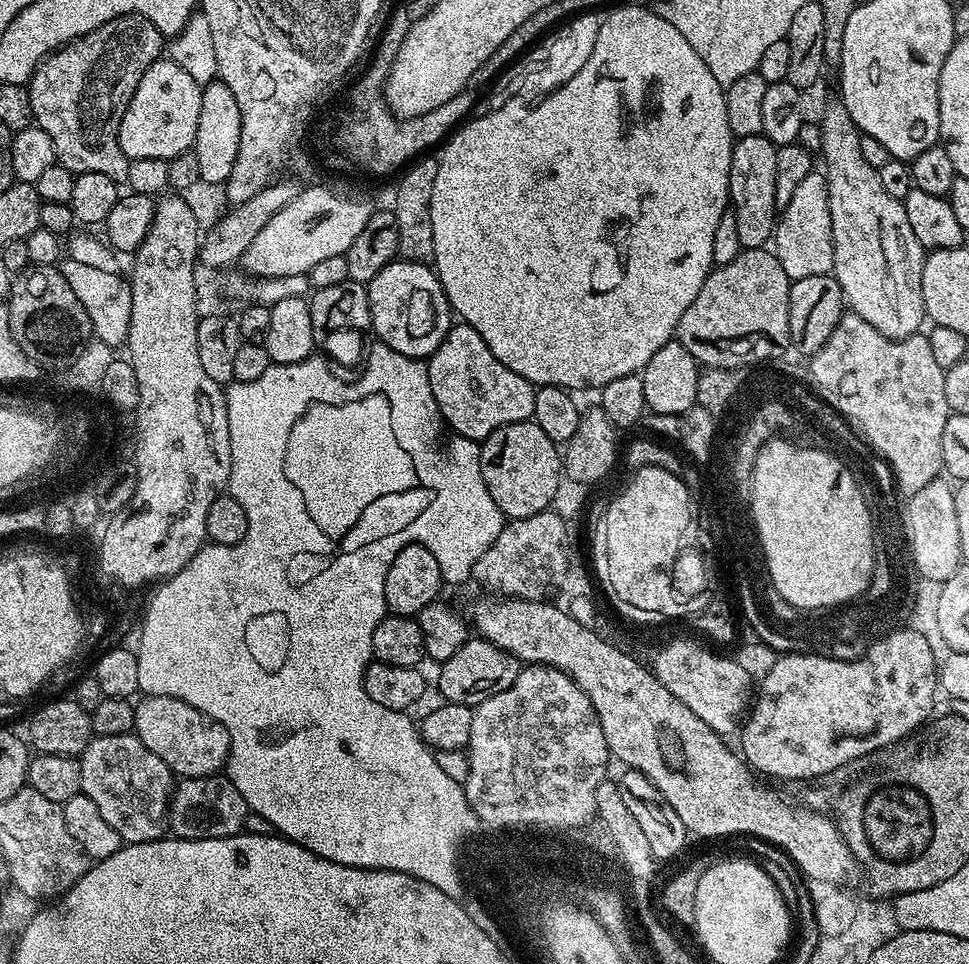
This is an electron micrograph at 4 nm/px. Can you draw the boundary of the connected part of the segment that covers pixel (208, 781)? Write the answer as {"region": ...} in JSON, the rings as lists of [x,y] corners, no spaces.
{"region":[[[225,775],[189,777],[183,779],[173,791],[166,824],[177,839],[209,840],[239,835],[249,814],[248,803]]]}

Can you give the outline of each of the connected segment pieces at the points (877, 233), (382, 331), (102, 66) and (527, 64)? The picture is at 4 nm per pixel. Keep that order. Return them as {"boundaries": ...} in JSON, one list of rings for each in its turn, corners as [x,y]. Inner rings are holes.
{"boundaries":[[[[843,101],[828,103],[819,119],[821,157],[830,198],[834,242],[832,275],[842,286],[847,307],[884,337],[901,340],[915,335],[926,320],[922,298],[922,266],[926,250],[911,229],[903,201],[883,189],[879,169],[864,159],[861,133]]],[[[397,258],[378,270],[366,287],[372,315],[371,331],[376,332],[375,339],[379,343],[415,360],[424,360],[438,350],[453,326],[454,313],[448,295],[440,286],[439,276],[427,263]]],[[[135,14],[119,16],[98,26],[98,30],[90,30],[90,34],[79,36],[63,48],[48,53],[36,65],[36,73],[26,85],[30,94],[32,119],[38,128],[50,136],[56,162],[64,169],[76,176],[82,173],[102,173],[117,184],[127,183],[130,160],[122,153],[121,143],[118,142],[122,114],[126,114],[126,106],[130,106],[130,98],[134,98],[134,90],[138,90],[142,74],[146,74],[155,60],[161,59],[160,47],[163,44],[165,47],[165,37],[161,36],[154,22]]],[[[582,12],[562,25],[559,25],[550,35],[523,53],[508,71],[505,71],[497,81],[494,91],[488,98],[489,111],[500,110],[510,104],[510,100],[520,94],[527,93],[535,98],[543,98],[554,92],[570,80],[586,64],[586,59],[593,53],[600,29],[599,15],[594,12]]]]}

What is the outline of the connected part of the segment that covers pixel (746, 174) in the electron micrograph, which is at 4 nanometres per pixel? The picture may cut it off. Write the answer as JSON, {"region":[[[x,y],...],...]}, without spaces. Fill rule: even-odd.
{"region":[[[741,136],[733,143],[728,199],[736,215],[741,249],[762,248],[773,239],[778,209],[775,204],[775,162],[777,145],[767,136]]]}

